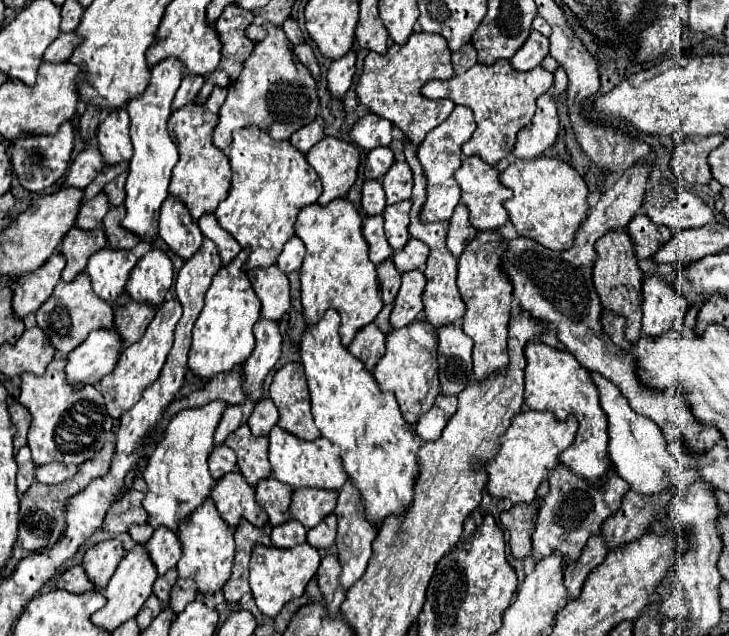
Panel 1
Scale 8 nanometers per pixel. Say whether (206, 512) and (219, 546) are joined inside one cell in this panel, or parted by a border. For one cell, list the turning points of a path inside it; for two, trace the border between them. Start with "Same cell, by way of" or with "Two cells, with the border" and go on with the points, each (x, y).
Same cell, by way of (215, 546)

